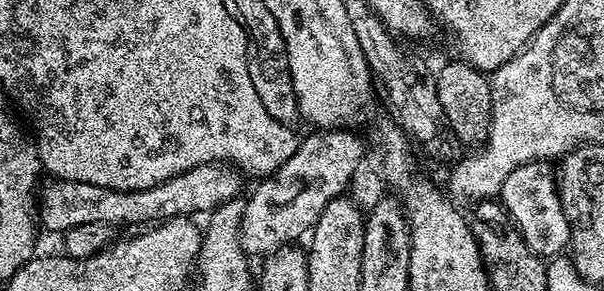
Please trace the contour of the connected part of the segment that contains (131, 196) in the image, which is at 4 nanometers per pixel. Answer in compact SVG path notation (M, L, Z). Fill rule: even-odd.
M54 177L48 178L46 181L48 183L45 184L46 182L44 182L37 191L37 219L38 222L42 224L42 226L44 223L44 225L47 226L49 230L56 231L56 233L68 231L69 229L73 229L77 225L93 225L93 221L101 221L102 223L110 223L112 225L120 225L119 223L143 223L139 225L151 225L154 224L156 221L165 220L165 185L163 183L153 185L149 189L122 191L121 189L105 189L101 185L89 185L85 181L69 181L68 179L57 179Z

